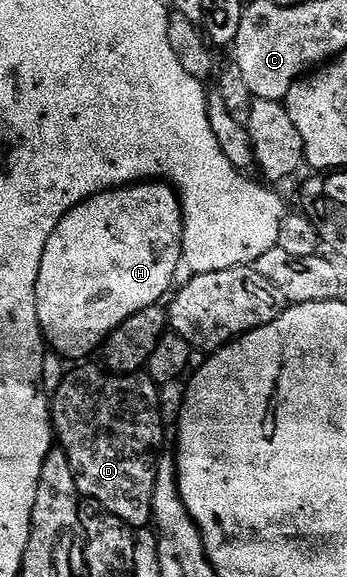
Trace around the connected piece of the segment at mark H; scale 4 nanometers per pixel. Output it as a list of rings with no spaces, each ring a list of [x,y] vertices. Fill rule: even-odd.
[[[144,181],[141,183],[133,183],[126,187],[116,187],[113,191],[103,191],[100,195],[94,195],[93,197],[89,197],[84,203],[81,205],[77,205],[74,209],[69,212],[62,219],[62,221],[57,225],[57,229],[53,229],[53,237],[49,237],[49,245],[45,245],[45,253],[41,257],[41,269],[37,273],[37,289],[35,290],[35,296],[37,297],[37,317],[39,318],[39,328],[43,330],[43,337],[46,343],[46,346],[50,348],[54,354],[62,357],[64,360],[70,361],[70,359],[75,359],[71,361],[83,361],[86,355],[91,355],[100,350],[103,344],[106,343],[112,333],[118,327],[120,327],[125,320],[129,317],[133,317],[133,313],[141,313],[141,309],[149,309],[150,307],[156,306],[160,301],[166,300],[168,298],[169,292],[172,290],[171,282],[175,279],[175,274],[178,273],[179,267],[181,271],[181,264],[183,263],[183,206],[179,204],[179,193],[175,190],[174,187],[171,186],[170,183],[166,181]]]

